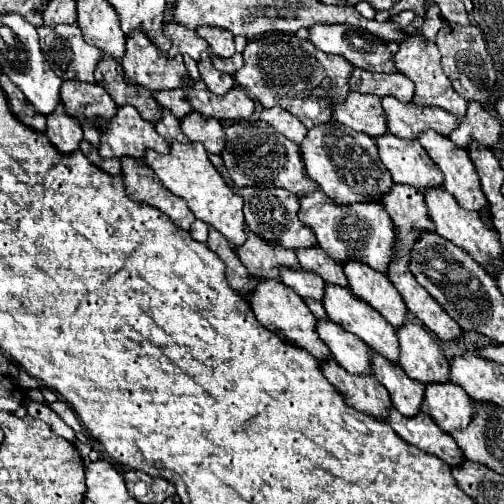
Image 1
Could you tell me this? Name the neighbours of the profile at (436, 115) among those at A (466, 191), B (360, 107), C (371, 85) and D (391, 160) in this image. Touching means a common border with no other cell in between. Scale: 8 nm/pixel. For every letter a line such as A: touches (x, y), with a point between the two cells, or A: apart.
A: touches (433, 132)
B: touches (384, 115)
C: touches (396, 99)
D: touches (402, 137)

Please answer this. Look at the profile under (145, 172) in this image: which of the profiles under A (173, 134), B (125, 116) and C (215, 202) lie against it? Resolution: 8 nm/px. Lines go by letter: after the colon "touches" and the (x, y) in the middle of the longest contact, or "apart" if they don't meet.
A: apart
B: touches (132, 157)
C: touches (169, 189)

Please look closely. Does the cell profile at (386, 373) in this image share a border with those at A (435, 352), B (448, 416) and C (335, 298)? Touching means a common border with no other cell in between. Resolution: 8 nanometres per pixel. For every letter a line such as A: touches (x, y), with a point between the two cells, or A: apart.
A: touches (410, 377)
B: touches (423, 397)
C: touches (385, 357)

